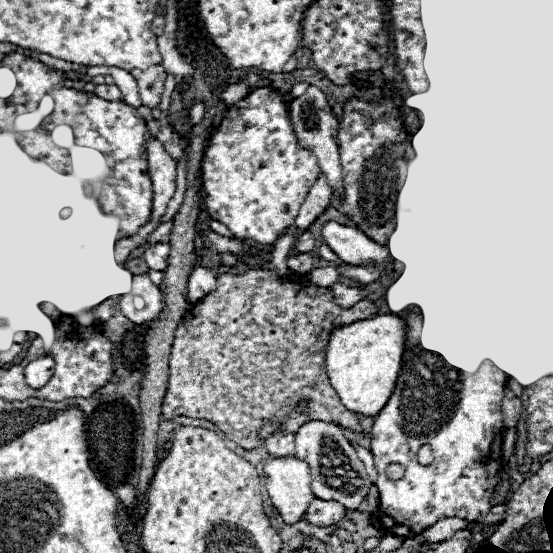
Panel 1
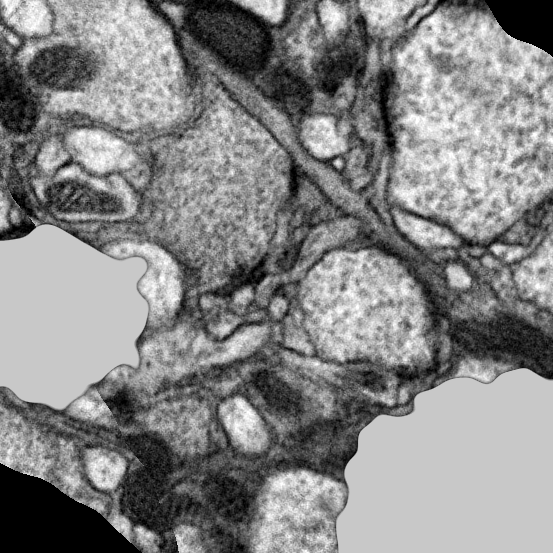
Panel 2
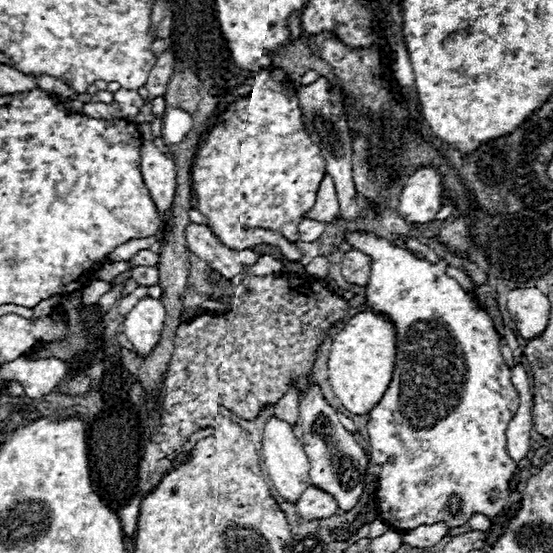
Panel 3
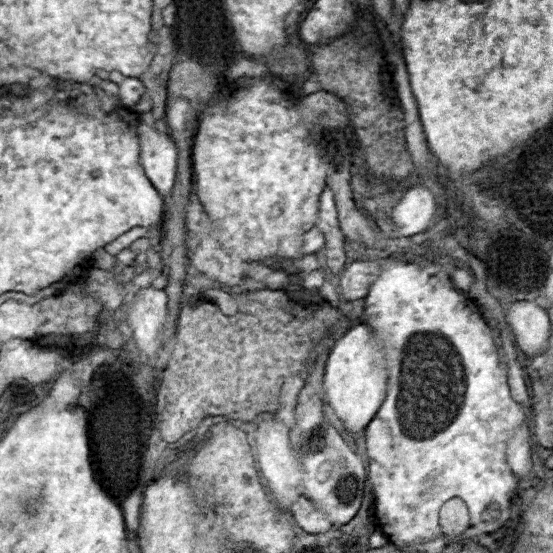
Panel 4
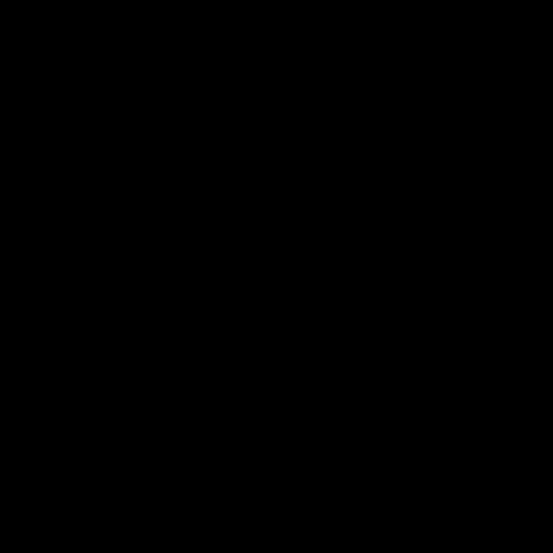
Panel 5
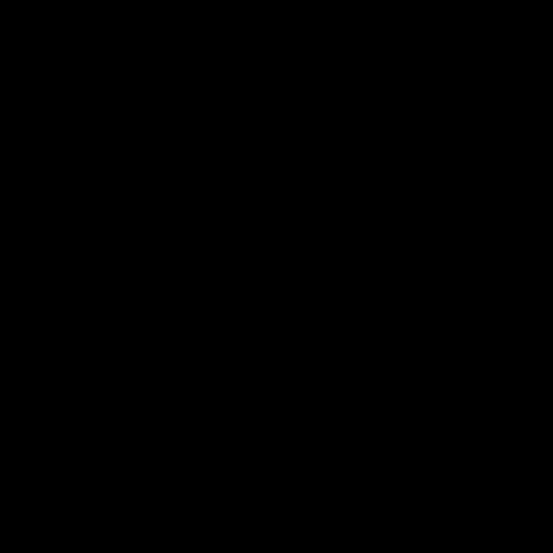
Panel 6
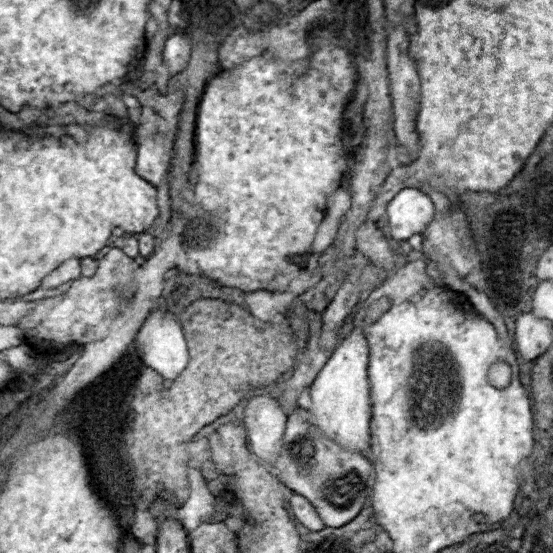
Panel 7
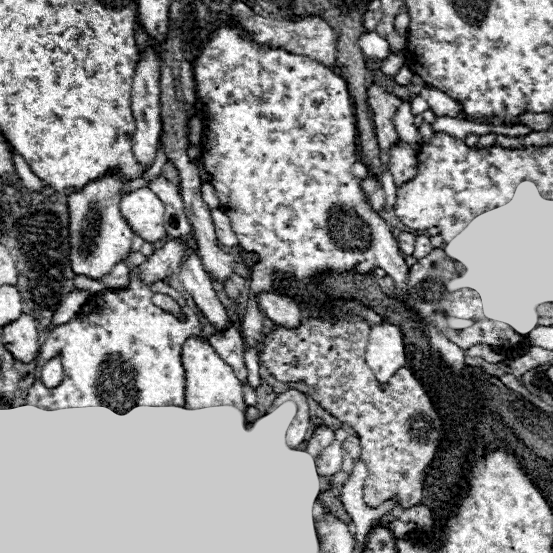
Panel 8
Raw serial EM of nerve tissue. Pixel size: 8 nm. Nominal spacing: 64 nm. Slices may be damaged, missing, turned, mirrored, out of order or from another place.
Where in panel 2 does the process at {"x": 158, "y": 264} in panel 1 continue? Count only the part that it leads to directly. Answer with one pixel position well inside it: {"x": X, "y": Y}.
{"x": 360, "y": 178}

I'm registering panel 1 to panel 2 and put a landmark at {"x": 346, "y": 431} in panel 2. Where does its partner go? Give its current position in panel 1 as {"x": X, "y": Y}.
{"x": 368, "y": 114}

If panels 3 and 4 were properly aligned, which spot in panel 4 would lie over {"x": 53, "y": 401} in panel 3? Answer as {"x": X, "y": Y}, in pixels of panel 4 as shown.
{"x": 55, "y": 389}

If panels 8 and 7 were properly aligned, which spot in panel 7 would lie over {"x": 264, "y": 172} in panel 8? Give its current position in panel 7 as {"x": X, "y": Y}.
{"x": 288, "y": 172}

